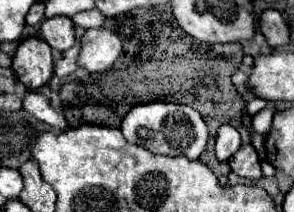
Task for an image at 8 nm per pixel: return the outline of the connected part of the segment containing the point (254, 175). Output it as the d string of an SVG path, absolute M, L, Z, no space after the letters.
M249 144L249 146L241 146L233 158L229 160L229 166L231 170L241 176L241 178L251 178L251 180L257 180L261 178L261 166L259 166L259 154L255 152L255 148Z

